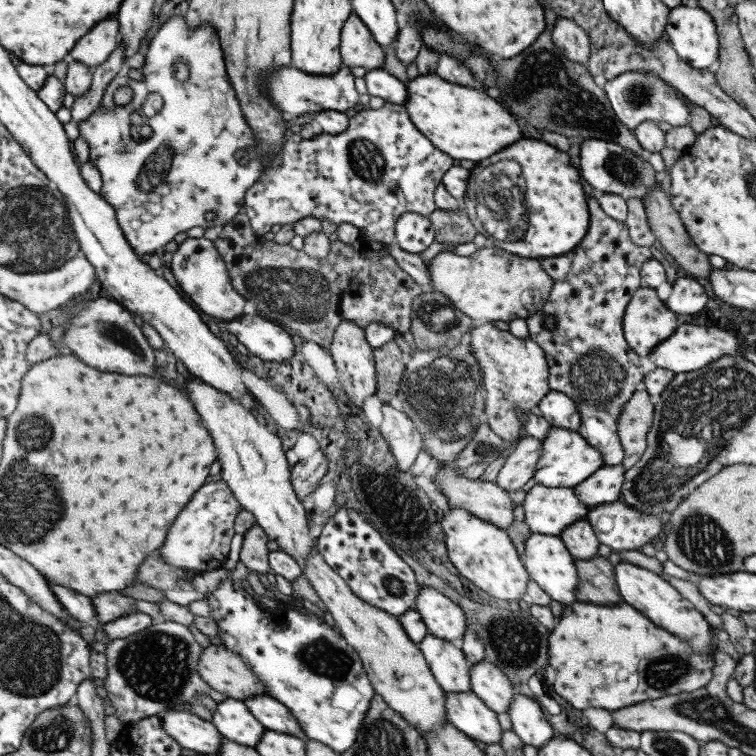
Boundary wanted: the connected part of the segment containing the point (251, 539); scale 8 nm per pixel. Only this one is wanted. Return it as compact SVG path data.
M254 524L242 535L243 542L239 550L239 561L257 574L266 575L270 571L267 559L267 541L263 530Z

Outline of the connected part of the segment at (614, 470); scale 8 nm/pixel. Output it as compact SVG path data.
M621 464L603 466L571 489L574 490L577 499L589 508L599 504L616 502L620 499L619 490L623 484L624 471Z

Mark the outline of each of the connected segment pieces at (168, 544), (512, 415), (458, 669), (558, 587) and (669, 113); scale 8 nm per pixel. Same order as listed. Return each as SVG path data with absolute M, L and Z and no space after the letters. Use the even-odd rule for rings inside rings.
M223 479L203 484L171 524L165 544L159 550L162 560L170 566L191 570L197 574L222 568L234 535L235 516L241 510L242 507Z
M476 323L475 326L469 329L465 338L469 344L469 348L471 348L473 358L477 360L477 366L479 366L482 374L481 380L483 382L485 404L485 412L482 420L486 422L487 426L499 438L511 442L515 438L519 438L519 430L521 430L521 423L517 419L517 412L535 410L535 405L549 392L548 366L545 354L531 339L517 338L509 331L497 329L492 323Z
M427 634L417 646L435 682L444 692L470 691L469 664L458 644Z
M532 533L523 546L522 564L528 578L536 582L551 600L556 600L562 605L570 605L575 602L575 590L577 590L577 574L575 560L570 556L559 537L545 534Z
M627 71L605 82L603 91L617 120L629 132L643 121L666 122L672 127L683 126L689 118L689 109L681 94L649 71Z

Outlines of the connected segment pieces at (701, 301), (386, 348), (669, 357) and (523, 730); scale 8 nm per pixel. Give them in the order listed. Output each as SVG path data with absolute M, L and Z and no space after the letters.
M690 276L677 277L671 284L671 294L665 306L676 315L693 315L703 311L708 297L701 284Z
M393 339L379 348L373 348L372 355L375 369L375 395L382 403L388 403L387 401L397 396L406 357Z
M679 323L673 334L662 340L647 354L647 360L653 366L670 370L674 374L681 374L691 370L699 370L702 366L717 360L723 355L740 354L738 338L734 331L725 331L714 326L699 326L690 323Z
M513 694L513 700L506 713L511 721L511 731L523 744L537 749L555 735L545 711L532 696Z

